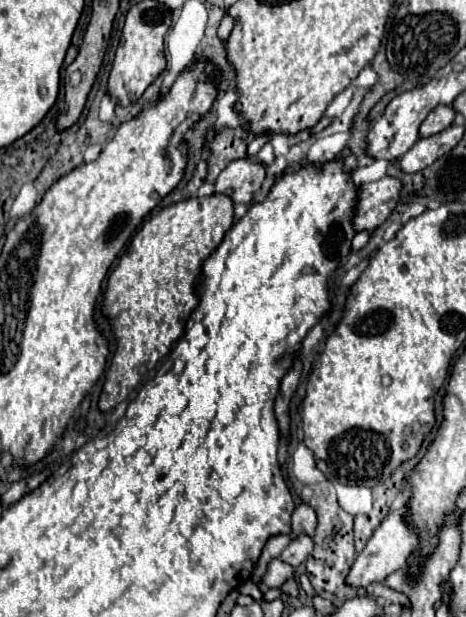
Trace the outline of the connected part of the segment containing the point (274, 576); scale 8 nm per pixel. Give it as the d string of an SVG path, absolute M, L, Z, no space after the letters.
M272 559L272 563L268 563L268 571L264 575L264 583L268 587L280 587L288 577L294 577L294 569L278 559Z

